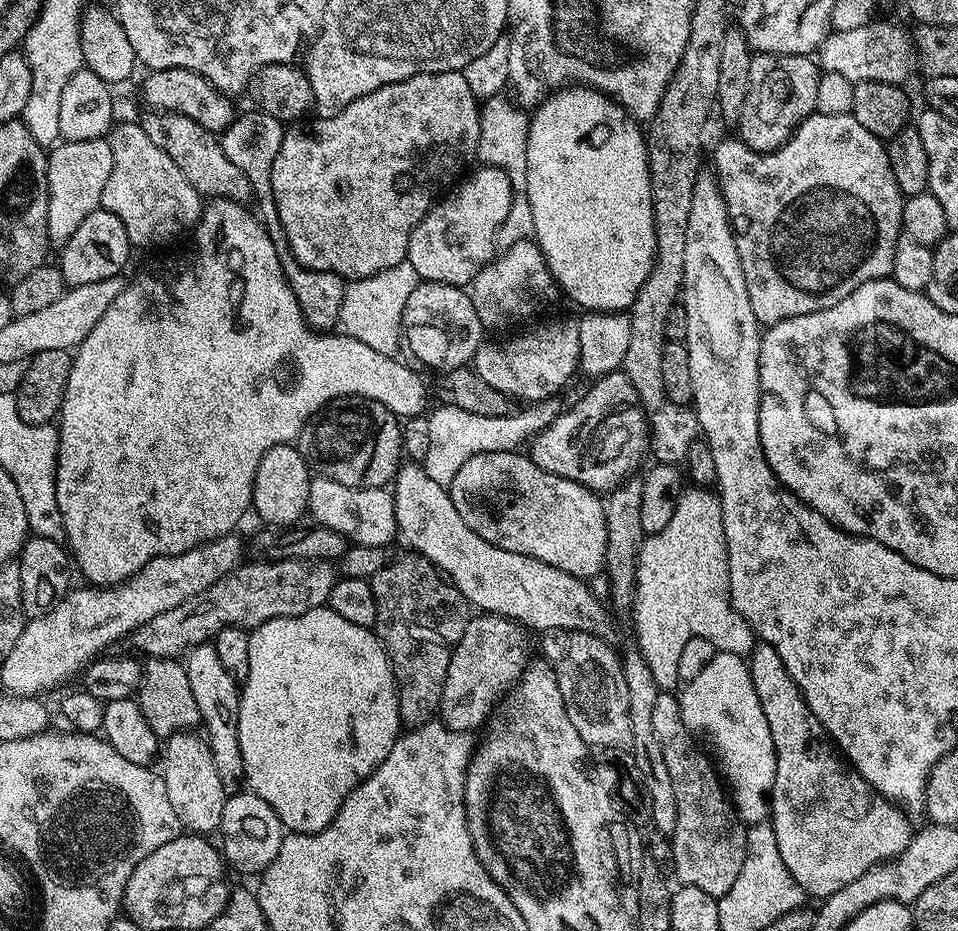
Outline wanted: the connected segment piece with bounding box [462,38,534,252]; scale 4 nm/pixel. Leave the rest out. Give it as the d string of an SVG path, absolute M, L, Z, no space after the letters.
M502 38L498 42L494 42L494 46L490 46L490 50L486 50L486 54L482 54L479 58L474 58L474 62L470 62L462 70L466 83L470 85L470 90L476 95L477 101L483 102L479 105L480 137L476 147L476 156L481 165L490 168L501 168L506 174L506 178L510 178L510 186L512 187L510 210L507 211L506 218L502 218L502 226L498 226L498 234L496 235L496 247L500 252L510 250L510 246L529 239L533 235L532 227L534 226L534 214L530 214L530 198L526 192L526 142L528 141L528 121L530 116L525 109L521 108L519 104L513 102L509 97L508 101L504 96L496 96L503 88L507 89L509 87L509 66L510 50L508 49L508 41Z

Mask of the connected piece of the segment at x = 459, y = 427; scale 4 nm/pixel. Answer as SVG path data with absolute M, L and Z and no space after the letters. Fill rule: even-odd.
M552 395L544 400L525 403L524 412L513 411L506 416L487 416L486 414L470 414L470 410L458 410L449 404L436 406L431 409L430 450L427 451L422 467L424 473L434 482L451 486L458 470L470 462L478 454L487 452L514 452L521 446L527 445L533 436L554 422L554 418L562 411L561 397ZM524 444L524 445L520 445Z

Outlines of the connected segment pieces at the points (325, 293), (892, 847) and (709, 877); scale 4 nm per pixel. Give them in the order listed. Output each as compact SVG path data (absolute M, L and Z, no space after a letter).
M251 110L237 115L229 128L219 133L218 139L226 158L246 174L252 187L254 204L260 207L258 219L264 225L266 234L270 234L270 242L274 242L274 250L278 254L278 262L288 279L294 298L298 298L298 306L304 315L304 321L313 330L332 330L339 325L342 298L346 287L345 281L333 272L315 272L303 268L294 258L290 250L290 242L286 242L286 230L282 230L282 218L278 218L278 206L274 202L274 190L270 186L270 170L274 166L274 158L278 158L278 146L282 146L285 125L278 118L259 110Z
M757 643L748 660L748 669L758 702L762 702L762 714L766 714L766 722L770 725L770 738L774 738L776 769L770 797L770 823L774 838L778 838L778 854L782 854L782 862L786 862L786 870L790 870L794 882L798 882L809 897L829 896L842 890L842 886L850 886L854 878L862 878L862 874L874 865L893 860L906 850L912 841L914 827L903 808L874 791L870 782L846 763L818 718L814 718L810 706L806 706L790 674L786 674L786 666L782 664L782 658L778 658L778 650L774 650L774 646Z
M661 691L658 702L654 702L654 734L658 738L658 746L662 746L662 758L666 758L666 771L670 774L670 783L674 786L674 802L678 802L678 814L674 826L670 829L670 839L672 841L672 862L671 871L676 871L676 876L681 885L686 887L697 887L705 894L710 894L717 898L724 896L730 890L730 886L734 886L734 882L738 879L738 874L742 871L742 862L746 862L746 842L748 841L748 828L743 820L736 814L736 809L730 799L729 793L726 791L725 785L722 783L722 777L718 771L717 765L696 745L697 737L685 726L684 719L680 717L680 702L671 691Z

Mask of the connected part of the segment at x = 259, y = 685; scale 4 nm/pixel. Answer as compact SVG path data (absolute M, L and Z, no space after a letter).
M325 606L294 618L271 620L251 629L250 674L242 682L238 710L238 742L242 750L244 780L251 792L262 798L262 802L266 802L266 806L270 806L274 814L278 814L280 823L289 833L317 832L326 827L334 818L334 814L338 814L344 799L388 757L401 732L400 707L396 693L396 679L392 677L392 663L388 660L384 645L380 643L371 627L354 625L353 622L348 622L336 614L332 608Z

